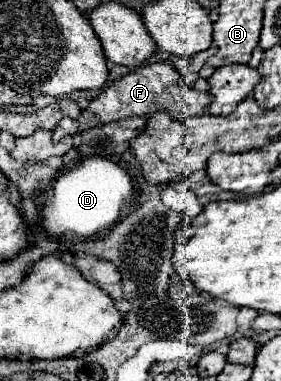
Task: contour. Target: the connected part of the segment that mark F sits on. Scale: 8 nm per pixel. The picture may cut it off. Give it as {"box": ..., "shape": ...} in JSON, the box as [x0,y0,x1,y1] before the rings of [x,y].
{"box":[53,63,213,143],"shape":[[[149,63],[145,67],[139,67],[133,73],[127,73],[119,81],[111,83],[105,91],[101,91],[99,97],[95,97],[89,103],[89,107],[77,119],[65,117],[53,129],[53,141],[57,143],[65,135],[75,135],[75,133],[81,133],[89,127],[105,125],[105,123],[111,123],[111,121],[121,121],[121,119],[127,119],[127,117],[133,117],[133,115],[149,117],[157,111],[165,111],[171,117],[175,117],[177,121],[185,121],[189,117],[205,115],[211,101],[213,101],[213,97],[209,93],[199,93],[199,91],[187,87],[185,81],[181,81],[181,75],[173,65],[169,65],[169,63]]]}

